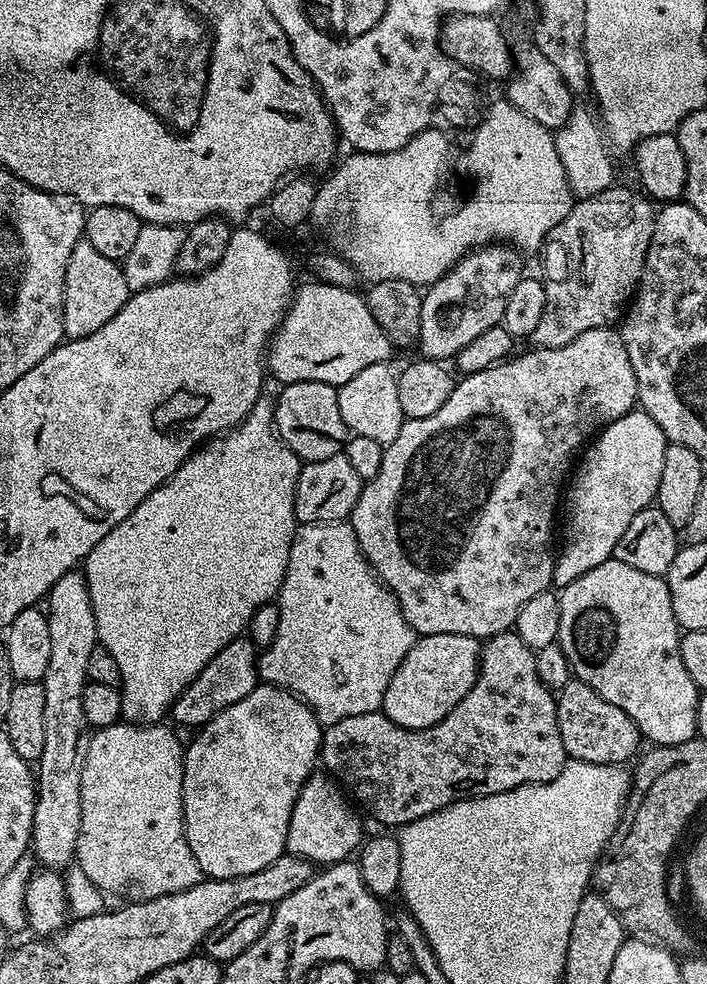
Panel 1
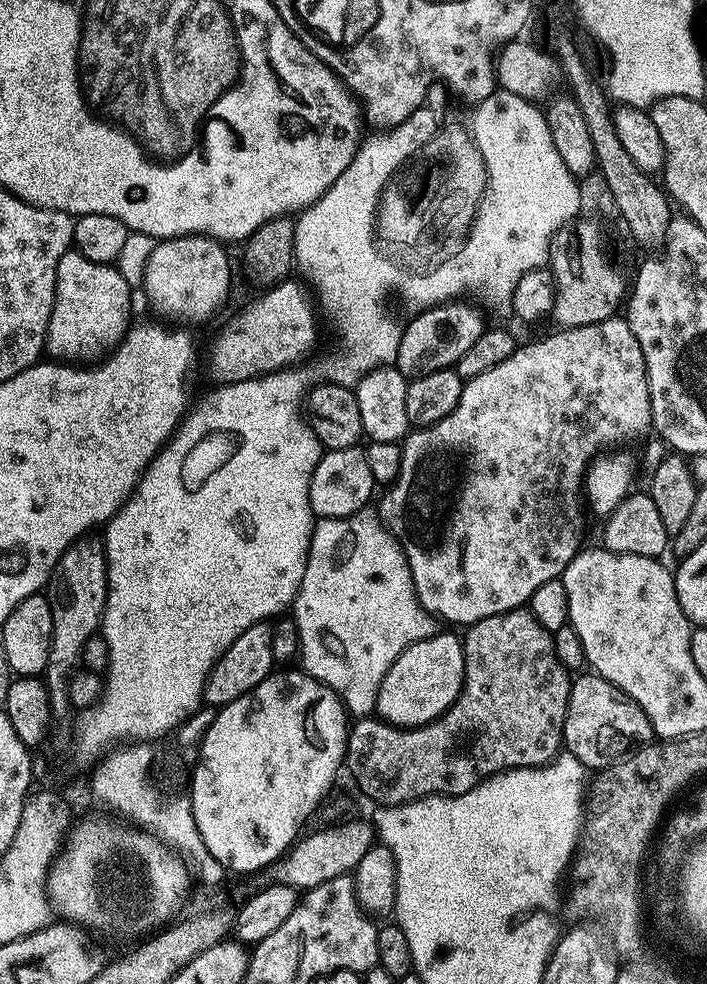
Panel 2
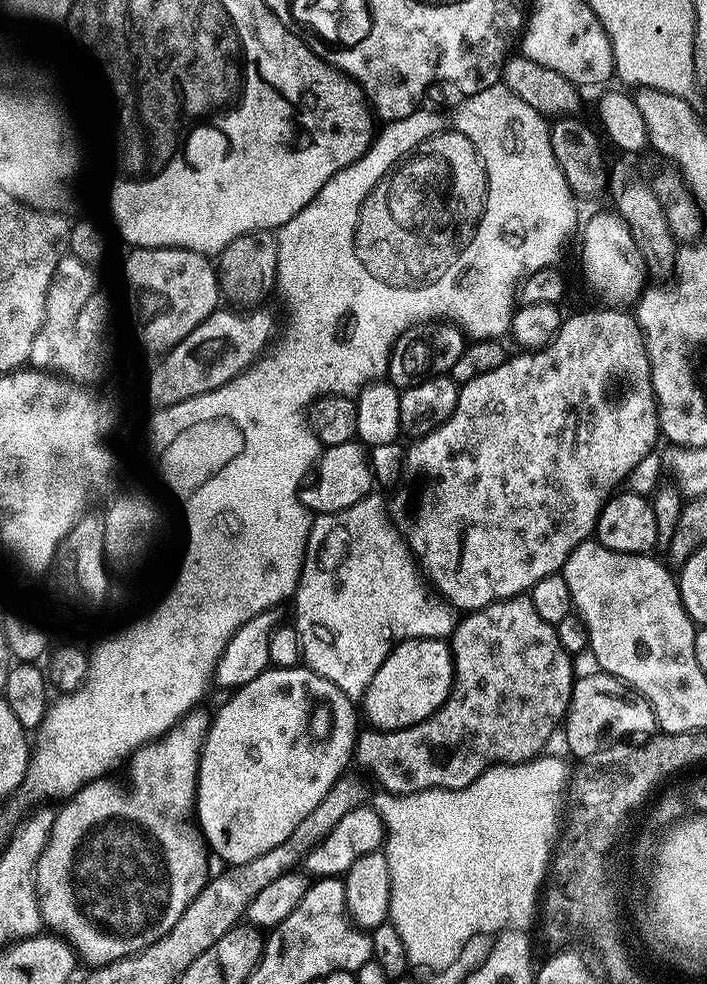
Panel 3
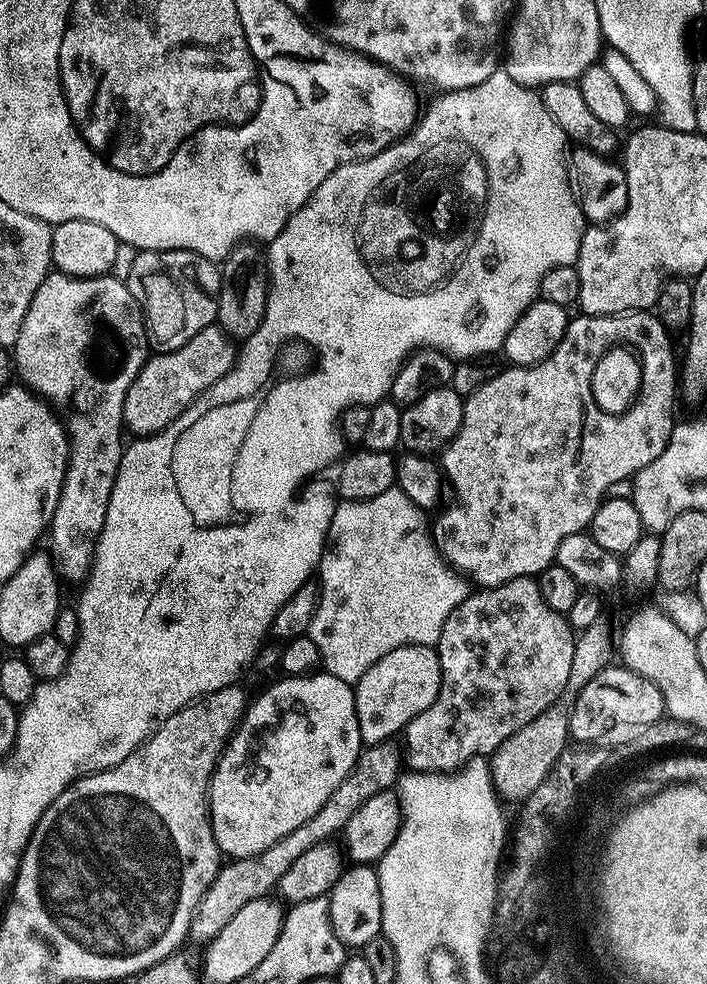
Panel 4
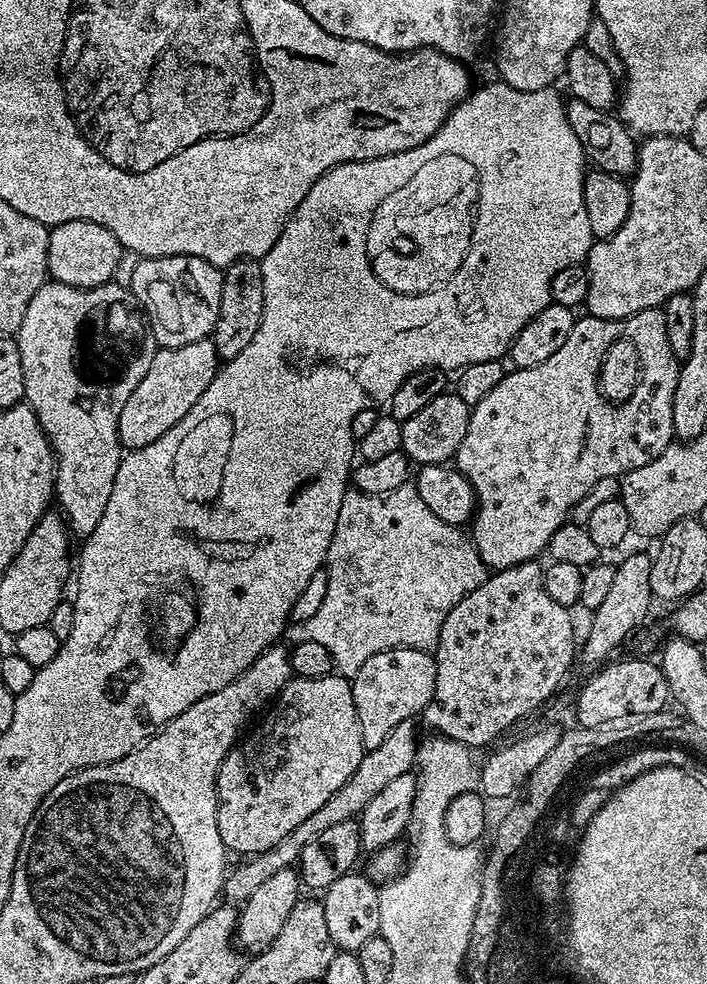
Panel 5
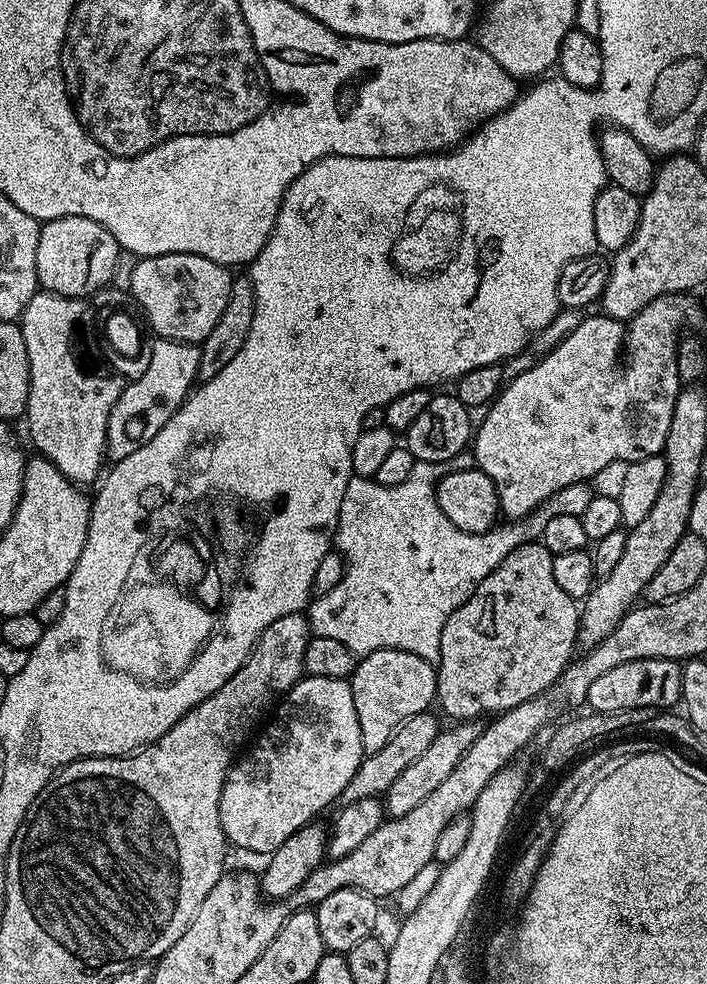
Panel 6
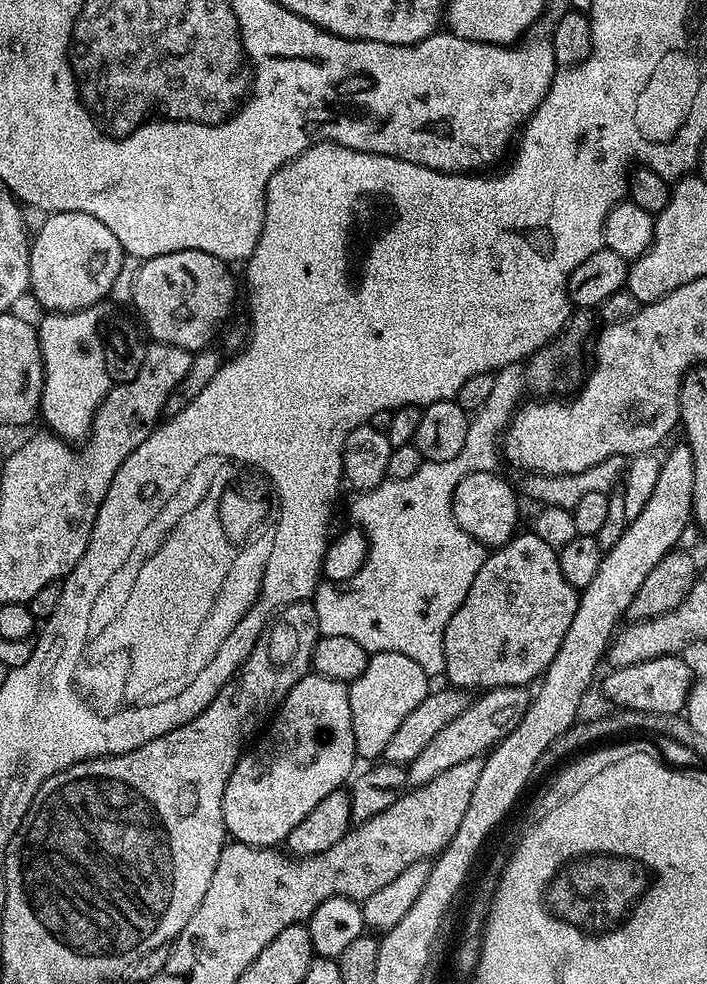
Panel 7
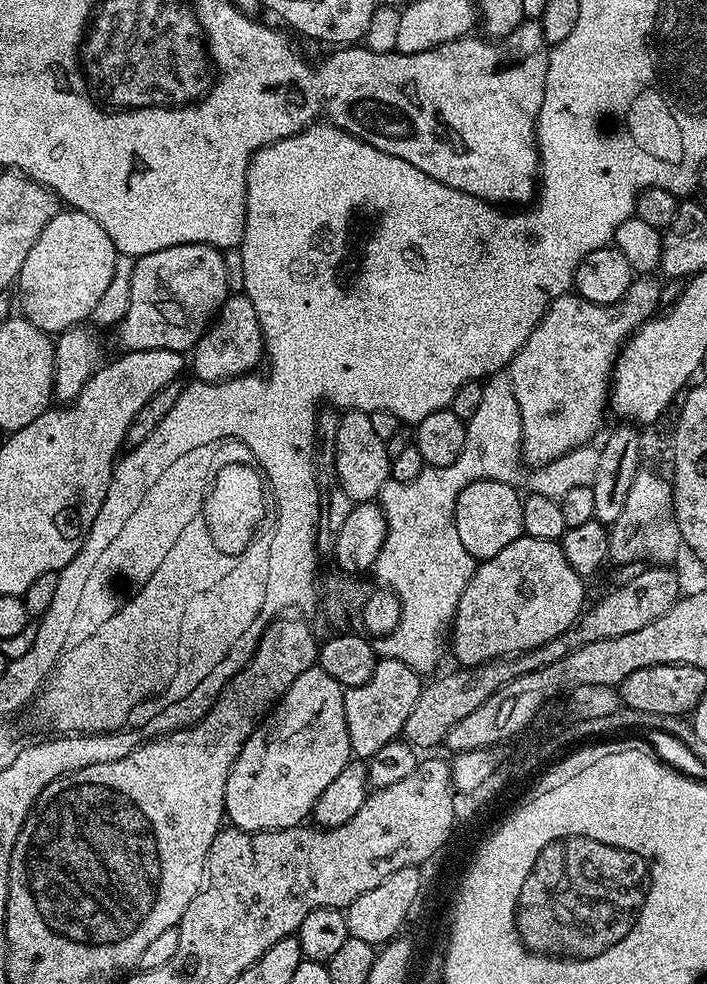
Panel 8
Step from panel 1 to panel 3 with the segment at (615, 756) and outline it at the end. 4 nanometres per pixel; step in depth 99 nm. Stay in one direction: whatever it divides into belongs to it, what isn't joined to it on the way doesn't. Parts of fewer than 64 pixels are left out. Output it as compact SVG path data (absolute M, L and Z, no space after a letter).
M592 670L589 676L575 681L568 712L564 716L562 736L568 743L569 753L576 757L579 753L591 753L602 742L611 745L623 736L647 738L657 731L656 715L648 699L631 688L617 676L608 672Z

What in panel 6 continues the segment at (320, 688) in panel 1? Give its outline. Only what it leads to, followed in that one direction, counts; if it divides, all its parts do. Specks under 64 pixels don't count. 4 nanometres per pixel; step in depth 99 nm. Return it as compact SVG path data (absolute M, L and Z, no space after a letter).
M425 460L416 461L414 470L410 470L406 482L398 482L398 486L382 486L376 483L375 479L353 475L352 481L346 486L346 494L342 498L342 510L338 514L334 537L335 551L344 557L345 562L342 582L338 582L338 586L334 586L334 590L330 590L330 594L316 596L306 609L311 631L315 635L335 638L357 654L367 654L379 648L393 648L418 654L418 658L426 658L426 662L430 662L434 666L440 663L442 626L446 626L446 618L450 618L450 614L454 614L454 610L458 610L458 606L462 606L462 602L466 602L466 598L470 598L470 594L474 594L474 590L478 590L478 586L496 569L498 563L495 555L493 557L472 556L474 537L466 530L458 530L458 526L454 526L454 522L450 522L450 518L446 518L446 514L442 514L436 501L436 484L441 475L441 465L431 464Z

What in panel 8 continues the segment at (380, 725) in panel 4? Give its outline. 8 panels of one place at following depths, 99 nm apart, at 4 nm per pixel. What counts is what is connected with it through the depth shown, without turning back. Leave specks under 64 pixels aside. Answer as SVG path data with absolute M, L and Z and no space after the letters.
M380 658L367 682L344 689L346 730L353 757L367 758L378 754L386 742L397 739L403 733L406 718L410 718L410 710L414 710L414 702L418 702L421 687L421 673L410 670L406 662Z

